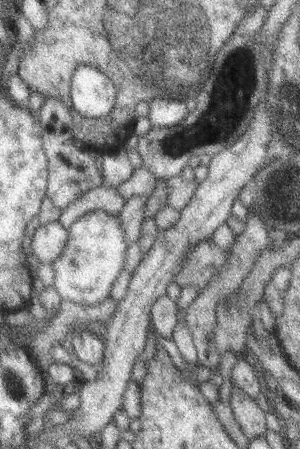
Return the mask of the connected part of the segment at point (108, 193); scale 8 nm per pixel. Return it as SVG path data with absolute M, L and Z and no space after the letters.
M101 186L93 188L75 198L75 201L71 202L65 209L61 209L58 222L68 228L75 221L75 218L99 209L105 213L116 215L125 201L123 197L119 197L111 189L105 189Z

